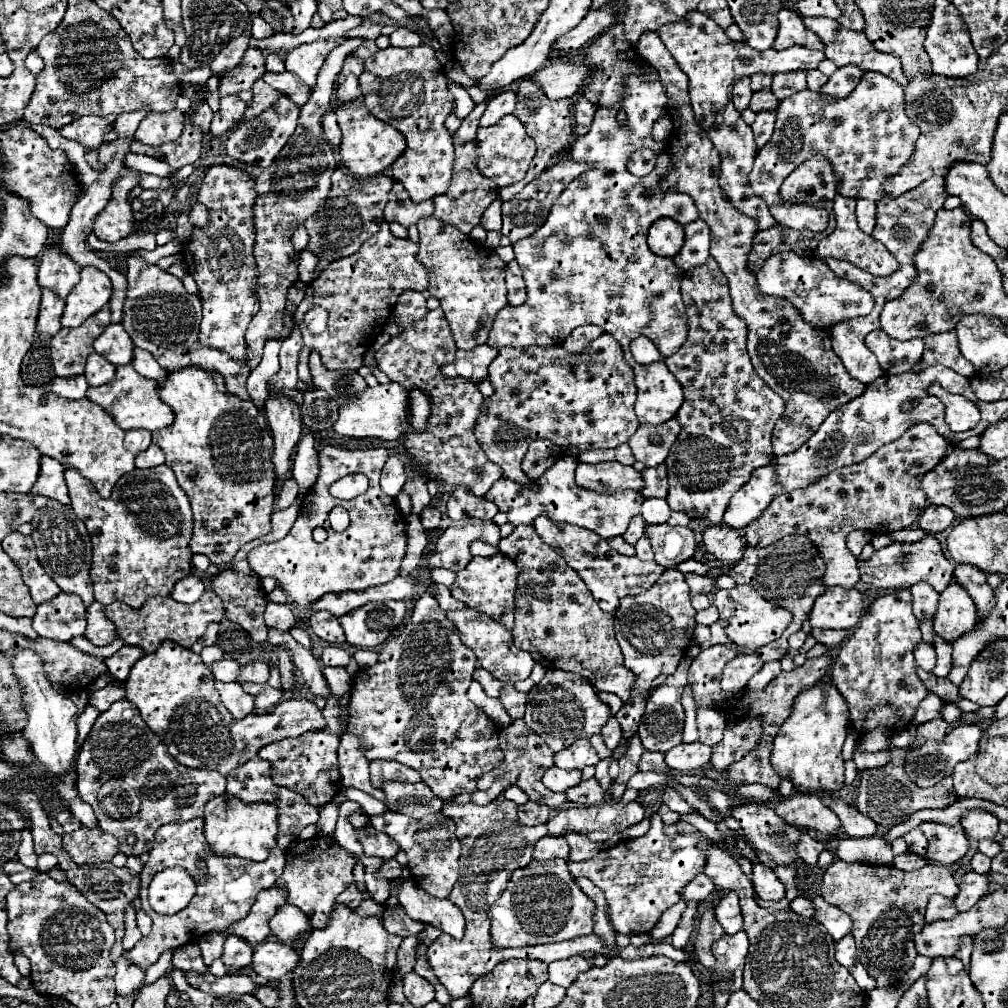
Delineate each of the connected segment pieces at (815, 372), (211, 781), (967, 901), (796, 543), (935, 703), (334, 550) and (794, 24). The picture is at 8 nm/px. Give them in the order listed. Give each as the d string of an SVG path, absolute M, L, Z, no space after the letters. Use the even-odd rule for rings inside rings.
M656 33L642 35L640 43L636 45L636 53L642 55L642 59L658 71L670 99L668 115L674 121L674 129L668 137L668 145L670 153L674 155L674 169L662 181L662 189L676 187L678 191L688 193L700 211L700 219L708 223L712 235L710 255L718 261L722 273L730 283L734 311L748 325L748 353L754 369L766 381L766 385L786 403L786 411L772 431L774 455L794 453L816 433L816 429L834 409L852 401L854 397L860 397L866 385L848 375L842 361L830 347L828 331L816 329L814 325L806 323L802 315L798 315L798 309L790 305L790 301L760 293L756 275L748 269L748 255L752 251L758 223L752 217L736 211L718 185L720 155L708 139L706 131L694 119L688 95L688 75L680 71L678 63Z
M120 699L116 701L106 713L100 713L92 731L88 733L80 757L76 761L76 771L78 771L78 793L80 797L92 805L98 825L102 831L116 835L122 839L122 853L124 855L142 855L148 853L152 843L154 843L154 833L158 827L172 823L172 821L188 821L194 817L204 815L204 805L218 795L226 793L226 777L220 775L218 771L206 771L206 769L192 769L184 767L178 761L170 759L166 745L154 735L154 731L142 721L140 711L128 701ZM128 835L136 837L134 845L126 843Z
M964 873L960 883L960 893L954 899L962 899L962 911L968 911L982 899L982 895L988 891L988 877L978 873Z
M788 535L786 539L780 539L778 543L772 543L770 547L764 547L764 549L746 547L746 555L742 557L742 563L738 563L738 567L732 567L728 571L728 575L736 583L752 585L756 591L760 591L760 595L764 599L770 599L772 603L792 611L792 615L794 615L792 623L782 633L780 639L758 649L758 657L762 661L776 661L788 653L788 637L802 627L802 621L812 611L816 597L826 591L826 587L822 585L824 569L826 567L822 563L822 557L818 555L814 543L810 543L806 537L800 537L800 535L796 535L796 537Z
M928 693L924 697L924 701L920 703L918 707L918 713L916 717L912 719L914 725L920 725L920 723L926 723L930 719L934 719L938 713L940 713L940 705L942 705L942 699L936 695L936 693Z
M324 447L320 457L320 475L312 489L306 493L298 519L290 533L274 543L262 543L250 551L248 563L260 577L274 577L278 585L286 591L290 601L300 607L308 607L322 595L334 591L364 591L374 585L382 585L398 577L398 567L406 549L406 517L400 513L396 501L382 493L380 473L388 459L388 449L342 449ZM364 473L370 479L366 493L352 501L334 499L328 487L344 475ZM342 505L350 513L350 527L344 533L336 533L330 527L328 513L332 507ZM324 527L328 537L324 543L312 539L312 531Z
M782 9L778 13L778 21L780 21L780 29L778 29L778 37L776 37L774 45L772 45L776 51L788 49L792 45L802 45L806 49L824 51L822 41L818 39L818 35L814 35L812 31L806 31L802 27L802 19L798 17L796 11Z

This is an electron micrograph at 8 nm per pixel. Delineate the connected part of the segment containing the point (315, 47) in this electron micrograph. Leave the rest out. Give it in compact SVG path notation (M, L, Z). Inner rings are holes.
M330 37L330 39L316 39L314 43L304 43L286 55L286 69L290 73L298 73L306 83L314 85L316 79L314 73L320 71L322 63L326 61L326 55L342 41L344 41L342 37Z

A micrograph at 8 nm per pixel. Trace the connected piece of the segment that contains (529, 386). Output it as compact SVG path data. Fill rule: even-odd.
M610 333L600 335L580 353L570 353L562 345L502 347L494 363L490 363L488 367L488 379L494 387L494 395L484 397L474 435L486 457L502 469L505 478L528 485L531 489L538 489L538 486L524 475L520 467L530 439L560 439L560 449L578 457L588 449L618 447L636 433L634 401L637 388L634 373L624 359L622 345Z

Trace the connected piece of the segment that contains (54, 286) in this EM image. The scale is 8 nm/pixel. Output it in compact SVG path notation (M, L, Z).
M56 243L48 245L40 255L38 265L38 283L66 297L80 279L80 265L74 263Z

